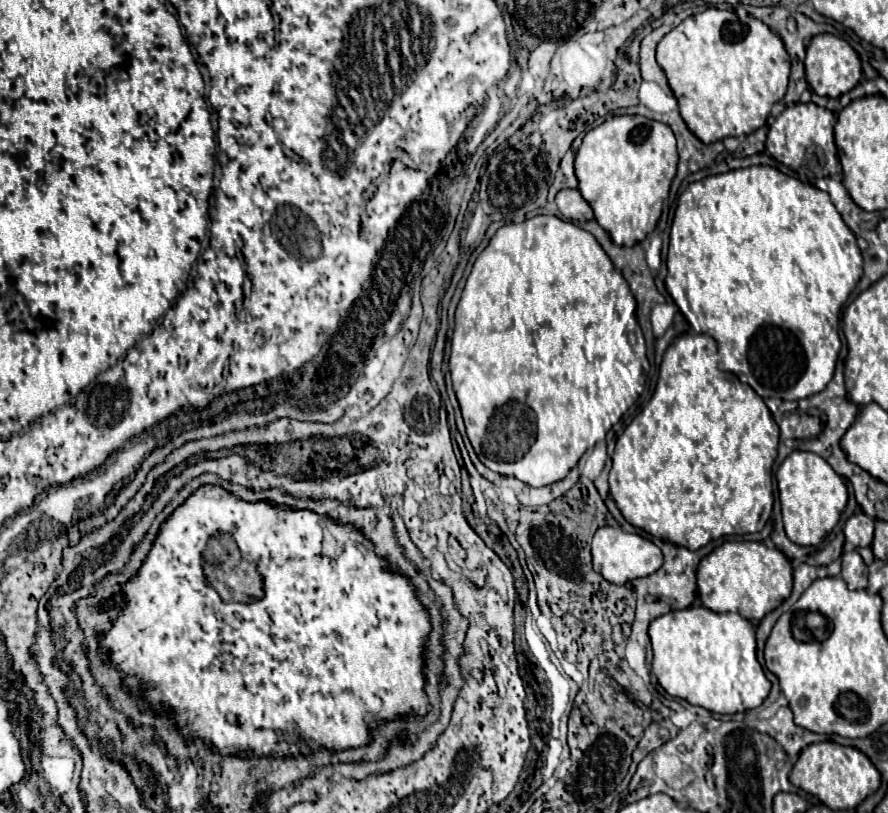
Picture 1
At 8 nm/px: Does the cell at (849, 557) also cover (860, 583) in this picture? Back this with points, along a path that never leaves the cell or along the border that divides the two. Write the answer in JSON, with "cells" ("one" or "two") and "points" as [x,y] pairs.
{"cells":"one","points":[[850,571]]}

